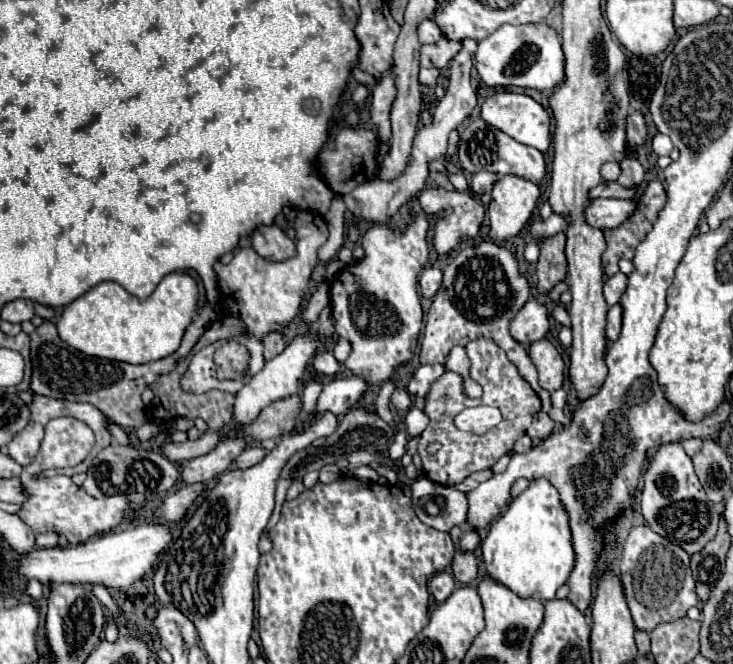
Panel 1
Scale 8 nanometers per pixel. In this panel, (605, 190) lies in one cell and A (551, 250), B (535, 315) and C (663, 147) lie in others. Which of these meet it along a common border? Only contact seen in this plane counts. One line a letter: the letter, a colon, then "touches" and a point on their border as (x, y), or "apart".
A: apart
B: apart
C: apart

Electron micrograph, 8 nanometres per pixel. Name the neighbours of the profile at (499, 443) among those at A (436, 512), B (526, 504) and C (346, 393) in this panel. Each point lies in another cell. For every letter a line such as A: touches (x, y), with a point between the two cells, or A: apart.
A: touches (437, 482)
B: apart
C: apart

